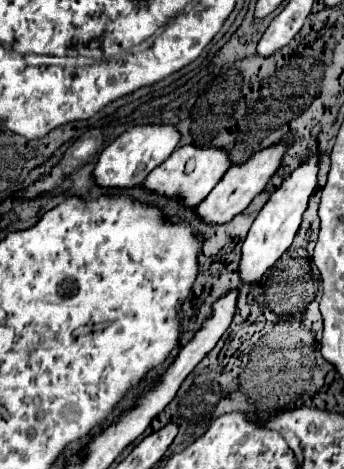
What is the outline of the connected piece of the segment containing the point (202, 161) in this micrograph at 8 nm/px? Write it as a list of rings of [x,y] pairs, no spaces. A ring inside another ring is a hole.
[[[190,144],[184,148],[176,148],[166,162],[162,162],[158,168],[154,168],[148,174],[148,178],[142,182],[142,188],[150,190],[158,196],[178,198],[178,200],[182,200],[182,204],[186,208],[196,208],[210,194],[210,190],[218,184],[218,180],[228,170],[228,166],[230,166],[230,160],[224,150],[216,150],[216,148],[206,150],[206,148],[198,148],[198,146]]]

